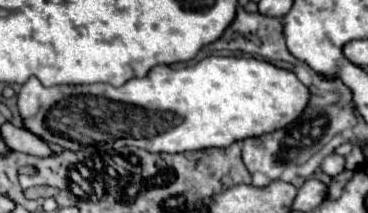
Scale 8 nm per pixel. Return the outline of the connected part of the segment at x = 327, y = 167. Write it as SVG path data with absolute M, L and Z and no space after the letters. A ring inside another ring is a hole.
M332 154L332 156L326 156L320 164L322 172L328 174L330 178L338 176L340 172L344 172L344 156L338 156L338 154Z

